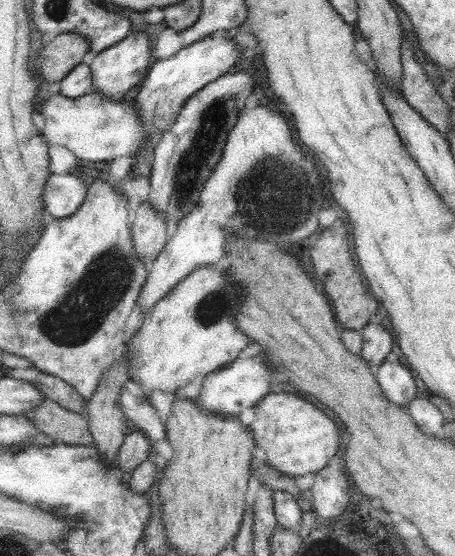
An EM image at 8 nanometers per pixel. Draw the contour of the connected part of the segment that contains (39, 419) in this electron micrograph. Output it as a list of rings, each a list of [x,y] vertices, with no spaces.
[[[43,399],[38,406],[24,412],[24,417],[30,419],[37,433],[50,438],[54,445],[93,445],[86,418],[55,402]]]

